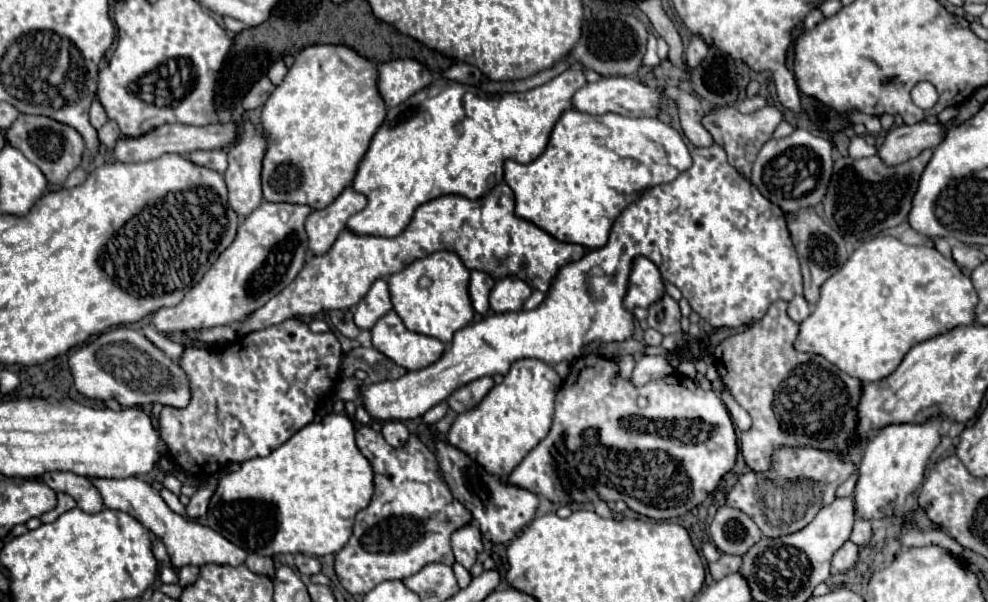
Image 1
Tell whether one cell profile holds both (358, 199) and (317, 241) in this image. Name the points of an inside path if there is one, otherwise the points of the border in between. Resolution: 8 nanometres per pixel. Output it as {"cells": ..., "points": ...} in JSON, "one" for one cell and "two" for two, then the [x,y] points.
{"cells":"one","points":[[339,206],[333,219],[335,229],[318,244]]}

